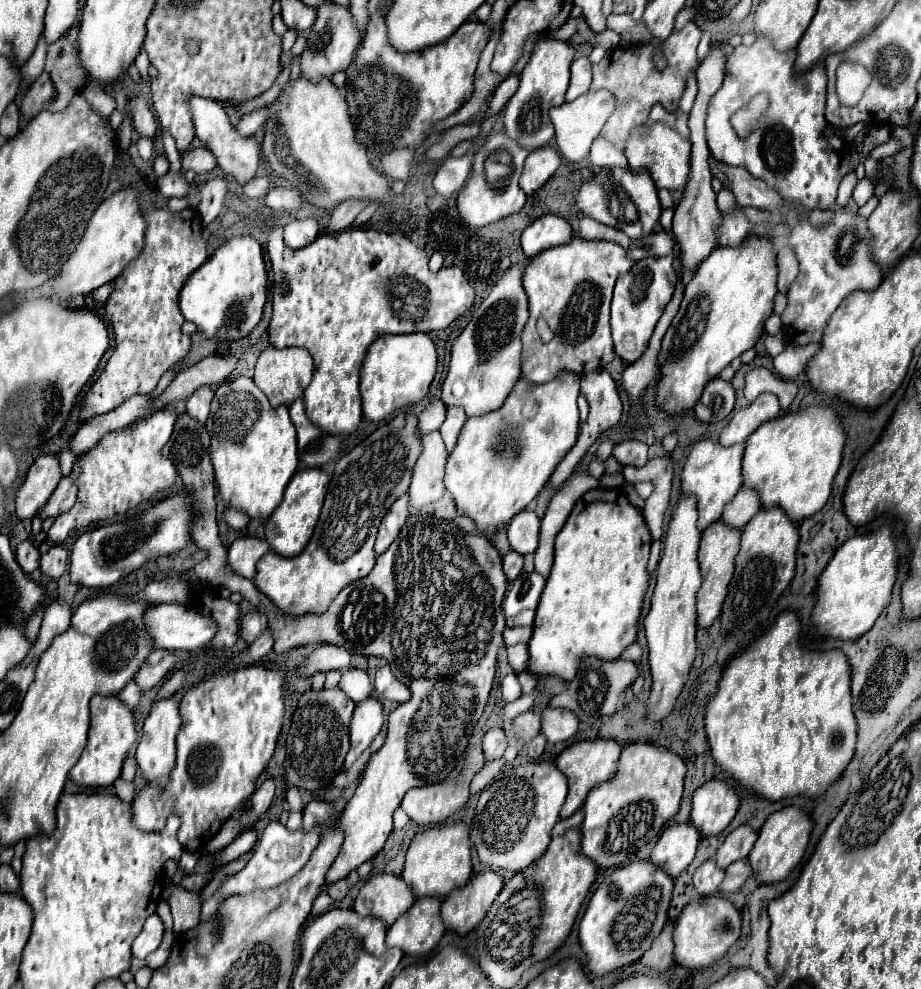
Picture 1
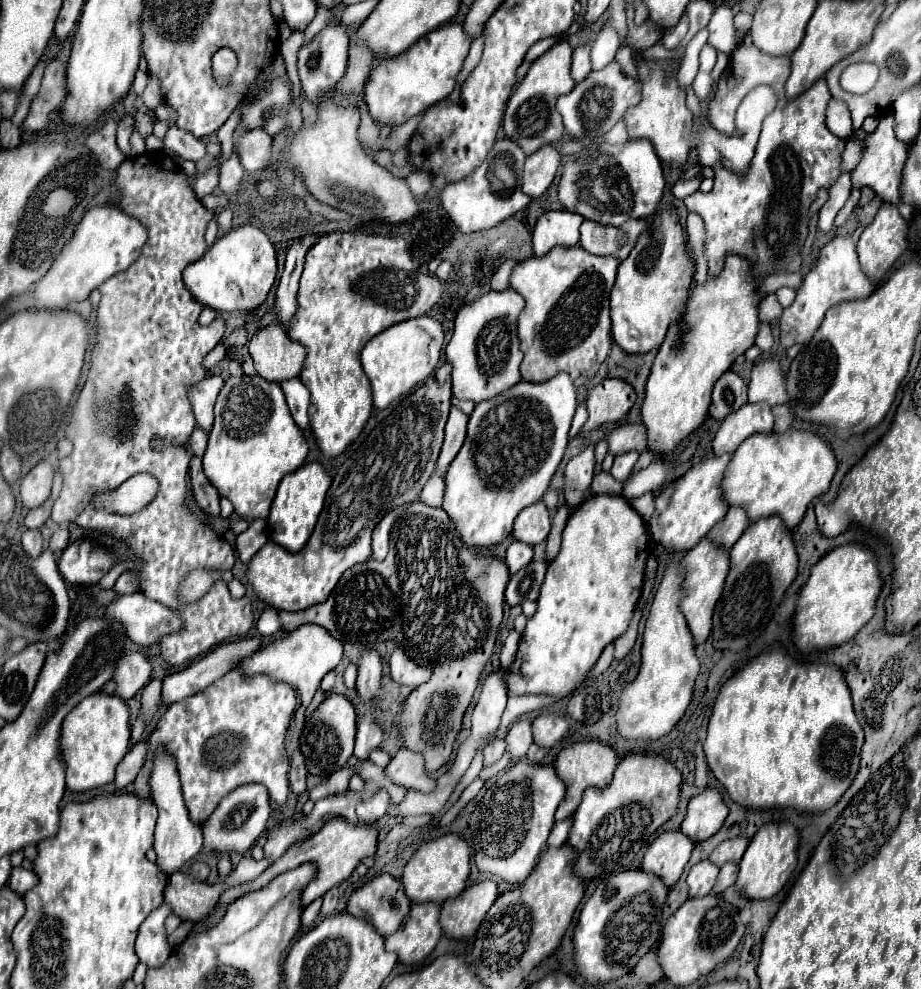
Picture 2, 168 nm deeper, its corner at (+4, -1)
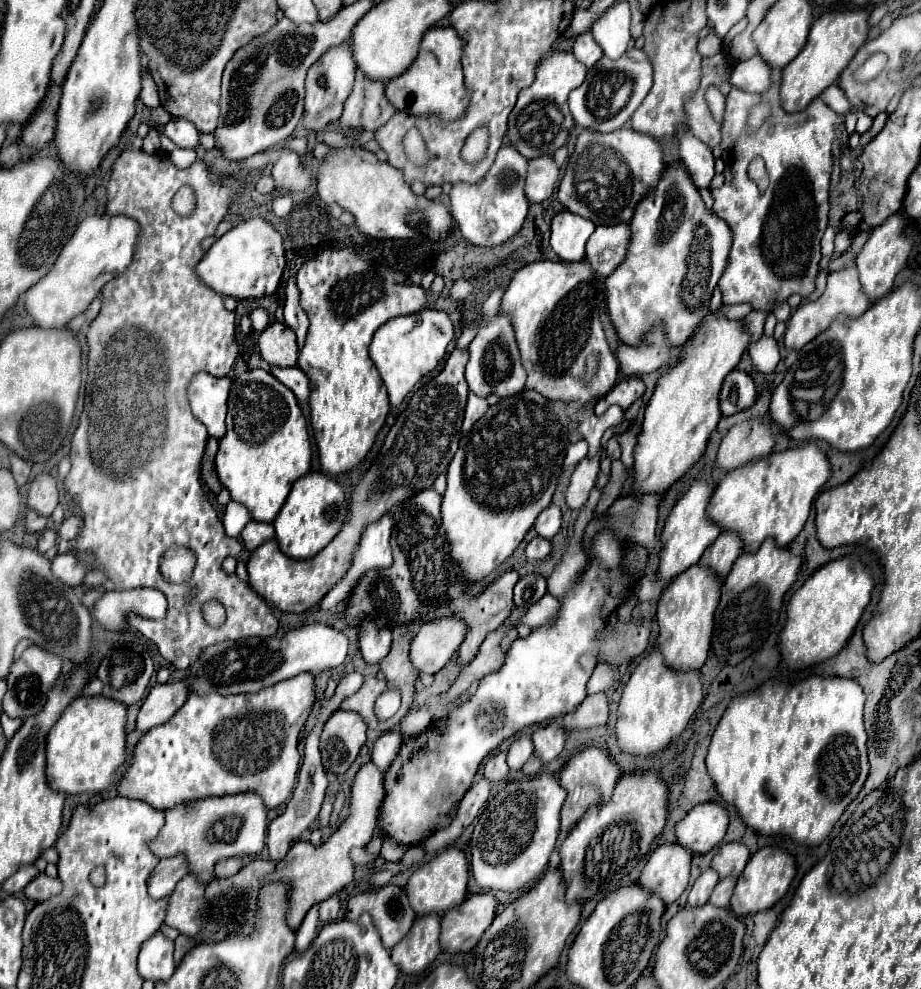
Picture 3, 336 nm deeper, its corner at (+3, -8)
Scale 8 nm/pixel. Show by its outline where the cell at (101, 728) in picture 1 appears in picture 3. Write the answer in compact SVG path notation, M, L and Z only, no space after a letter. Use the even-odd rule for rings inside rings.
M78 697L46 739L46 777L52 789L68 795L108 791L116 769L126 761L126 705L108 697Z

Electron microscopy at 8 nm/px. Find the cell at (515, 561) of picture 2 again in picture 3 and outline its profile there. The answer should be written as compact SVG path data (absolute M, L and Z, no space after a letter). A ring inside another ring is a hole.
M534 537L534 539L526 545L526 549L524 549L526 561L540 561L540 559L544 559L548 553L550 553L550 541L548 541L548 539L540 539L540 537Z

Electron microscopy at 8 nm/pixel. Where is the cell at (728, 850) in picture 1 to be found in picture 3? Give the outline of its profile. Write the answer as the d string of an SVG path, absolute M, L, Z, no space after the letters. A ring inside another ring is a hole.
M728 843L718 849L712 859L712 869L722 877L738 877L744 871L744 865L750 857L750 851L742 843Z

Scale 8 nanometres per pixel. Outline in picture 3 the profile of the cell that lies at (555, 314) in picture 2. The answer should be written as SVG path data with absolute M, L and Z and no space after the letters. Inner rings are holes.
M534 261L522 269L518 269L502 297L500 311L512 315L512 325L516 333L516 343L522 355L522 365L528 371L526 389L532 389L546 399L558 401L578 401L588 403L596 395L604 395L616 381L618 363L610 353L604 327L600 323L600 305L604 301L604 277L598 277L590 263L564 263L564 261ZM588 355L596 355L598 369L592 377L586 377L586 359Z

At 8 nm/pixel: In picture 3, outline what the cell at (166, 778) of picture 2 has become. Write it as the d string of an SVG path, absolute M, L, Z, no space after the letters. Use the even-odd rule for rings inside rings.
M174 855L172 859L162 859L148 879L148 895L152 899L162 899L172 893L176 883L188 875L188 861L184 855Z

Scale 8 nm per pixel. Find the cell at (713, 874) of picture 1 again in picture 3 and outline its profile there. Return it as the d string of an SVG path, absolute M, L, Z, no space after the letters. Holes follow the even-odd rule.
M704 869L700 873L700 877L694 881L694 885L692 885L690 893L688 893L688 905L690 907L698 907L698 905L708 903L710 895L712 895L716 883L718 883L718 879L720 877L716 875L714 869Z

